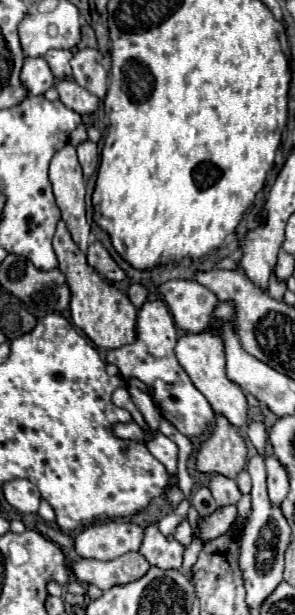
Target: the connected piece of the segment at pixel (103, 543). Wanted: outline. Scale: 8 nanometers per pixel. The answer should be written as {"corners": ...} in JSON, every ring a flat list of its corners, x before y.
{"corners":[[116,520,84,528,76,536,76,552,82,558,114,560,126,552,136,552,142,544,144,530,132,522]]}

